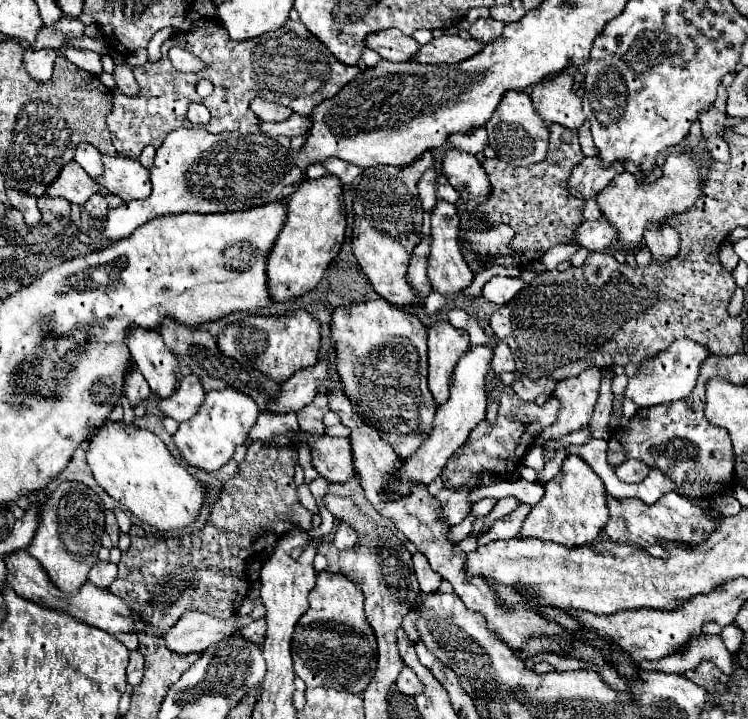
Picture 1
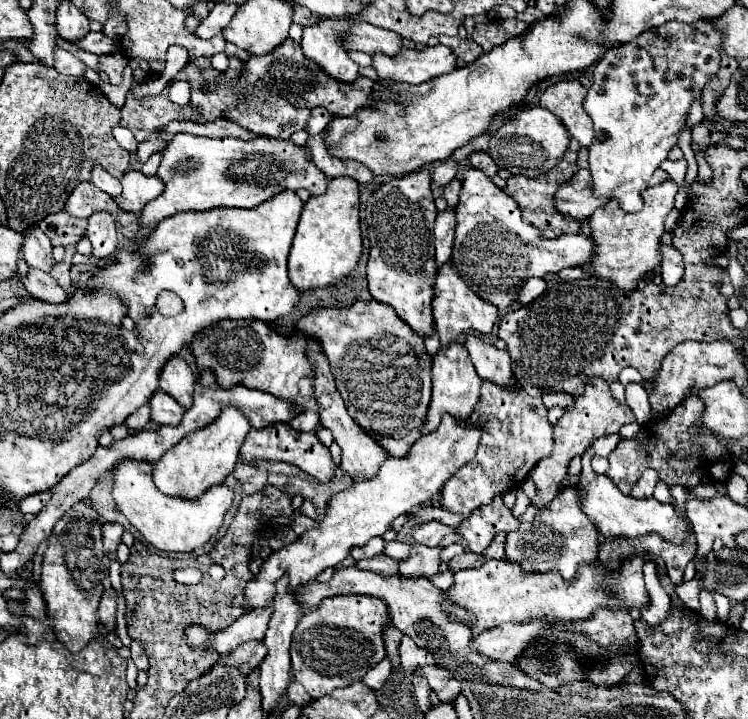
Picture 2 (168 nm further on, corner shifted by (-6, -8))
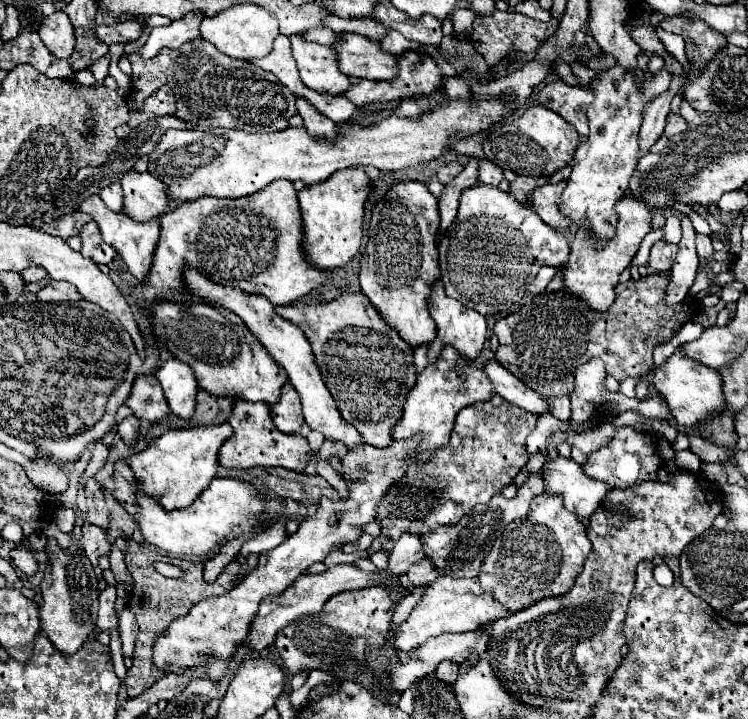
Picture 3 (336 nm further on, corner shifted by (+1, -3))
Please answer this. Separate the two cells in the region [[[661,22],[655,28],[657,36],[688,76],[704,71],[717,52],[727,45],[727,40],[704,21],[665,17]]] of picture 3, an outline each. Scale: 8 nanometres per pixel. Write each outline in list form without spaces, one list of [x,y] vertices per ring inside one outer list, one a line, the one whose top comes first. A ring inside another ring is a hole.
[[[665,17],[660,26],[669,33],[683,36],[685,53],[692,64],[694,73],[701,73],[708,67],[717,52],[727,45],[727,40],[698,19],[684,17]]]
[[[657,26],[655,31],[668,53],[671,54],[676,59],[676,61],[678,61],[683,66],[683,69],[688,76],[692,75],[694,70],[685,53],[686,42],[684,41],[683,36],[677,33],[674,34],[666,32],[661,26]]]

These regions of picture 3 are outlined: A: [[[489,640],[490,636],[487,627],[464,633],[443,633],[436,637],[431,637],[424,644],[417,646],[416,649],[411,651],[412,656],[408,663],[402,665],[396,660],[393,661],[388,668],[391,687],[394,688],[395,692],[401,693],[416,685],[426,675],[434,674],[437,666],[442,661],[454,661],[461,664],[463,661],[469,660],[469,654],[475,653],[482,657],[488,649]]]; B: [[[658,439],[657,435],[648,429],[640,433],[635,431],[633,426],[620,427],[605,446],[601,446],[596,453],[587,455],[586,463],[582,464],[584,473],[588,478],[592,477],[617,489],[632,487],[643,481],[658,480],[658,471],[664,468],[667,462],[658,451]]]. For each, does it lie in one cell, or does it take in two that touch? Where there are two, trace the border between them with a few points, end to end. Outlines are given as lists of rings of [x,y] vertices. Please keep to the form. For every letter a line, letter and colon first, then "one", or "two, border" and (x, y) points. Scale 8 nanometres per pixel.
A: one
B: one

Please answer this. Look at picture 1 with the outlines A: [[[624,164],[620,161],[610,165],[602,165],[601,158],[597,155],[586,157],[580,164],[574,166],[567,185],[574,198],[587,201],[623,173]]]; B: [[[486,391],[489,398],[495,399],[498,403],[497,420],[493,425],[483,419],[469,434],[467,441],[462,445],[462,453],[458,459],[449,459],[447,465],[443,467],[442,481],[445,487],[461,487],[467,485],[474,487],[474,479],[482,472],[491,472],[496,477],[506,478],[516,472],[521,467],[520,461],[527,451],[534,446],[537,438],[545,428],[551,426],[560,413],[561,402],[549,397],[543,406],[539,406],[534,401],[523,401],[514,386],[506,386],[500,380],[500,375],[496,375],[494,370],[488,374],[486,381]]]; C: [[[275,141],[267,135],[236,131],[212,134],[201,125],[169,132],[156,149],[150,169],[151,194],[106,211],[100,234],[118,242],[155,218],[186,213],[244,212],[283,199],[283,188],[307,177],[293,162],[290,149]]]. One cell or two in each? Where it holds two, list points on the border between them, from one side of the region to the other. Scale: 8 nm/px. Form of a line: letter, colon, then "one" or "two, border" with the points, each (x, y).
A: one
B: one
C: one

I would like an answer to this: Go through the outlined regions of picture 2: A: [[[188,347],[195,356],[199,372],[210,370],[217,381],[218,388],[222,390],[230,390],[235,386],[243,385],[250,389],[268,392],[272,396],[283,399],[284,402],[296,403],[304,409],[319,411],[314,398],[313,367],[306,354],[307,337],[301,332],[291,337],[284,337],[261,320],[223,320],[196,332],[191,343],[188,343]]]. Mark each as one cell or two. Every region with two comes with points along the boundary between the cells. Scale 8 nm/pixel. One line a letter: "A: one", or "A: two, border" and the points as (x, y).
A: one

